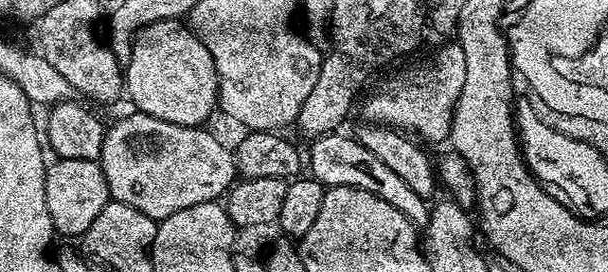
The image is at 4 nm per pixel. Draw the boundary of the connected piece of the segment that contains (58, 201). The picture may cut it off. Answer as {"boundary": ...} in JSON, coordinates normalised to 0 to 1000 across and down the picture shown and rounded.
{"boundary":[[[89,581],[74,618],[74,706],[77,710],[77,783],[84,783],[87,846],[95,868],[138,864],[143,842],[150,842],[150,813],[156,813],[163,783],[169,783],[169,754],[183,739],[176,695],[176,651],[169,651],[169,621],[158,585]]]}

